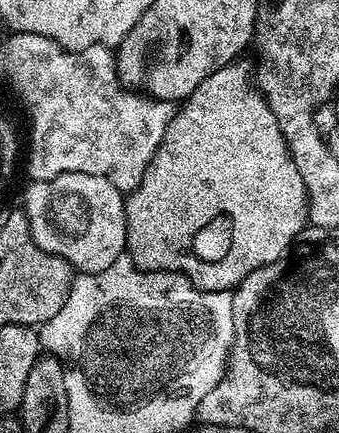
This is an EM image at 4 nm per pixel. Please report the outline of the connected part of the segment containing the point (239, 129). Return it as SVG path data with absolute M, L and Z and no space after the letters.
M234 60L229 65L219 68L191 96L180 103L174 113L171 124L143 176L143 180L125 198L125 248L127 257L141 270L163 270L171 274L184 274L190 284L200 290L232 291L255 268L271 264L275 260L290 253L294 242L301 236L309 222L309 193L303 184L303 176L299 176L299 168L295 168L295 160L289 157L289 149L285 137L281 134L279 120L275 120L275 112L267 104L267 100L257 89L255 74L245 60Z

